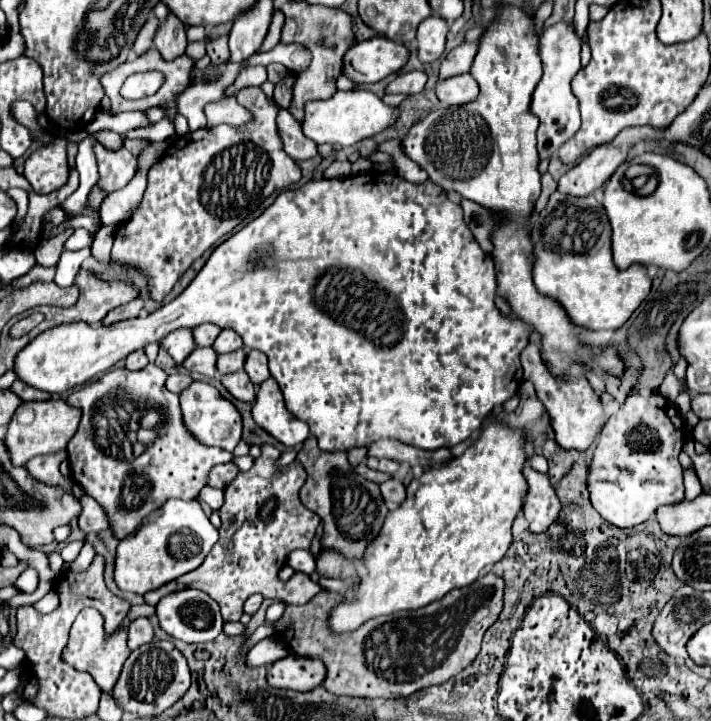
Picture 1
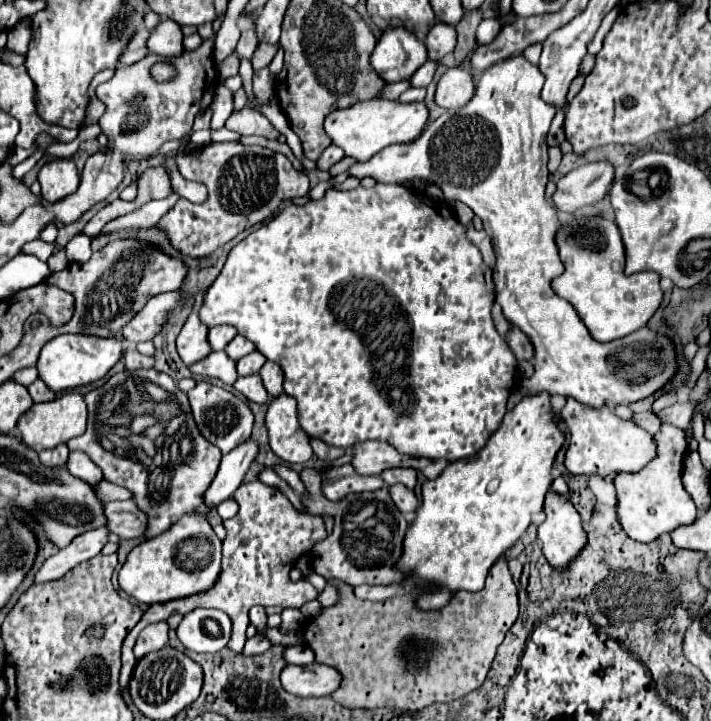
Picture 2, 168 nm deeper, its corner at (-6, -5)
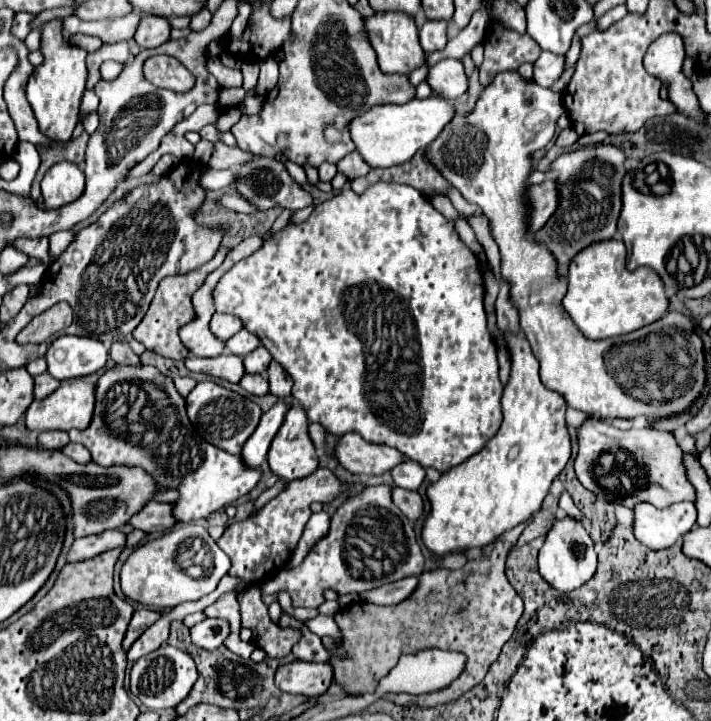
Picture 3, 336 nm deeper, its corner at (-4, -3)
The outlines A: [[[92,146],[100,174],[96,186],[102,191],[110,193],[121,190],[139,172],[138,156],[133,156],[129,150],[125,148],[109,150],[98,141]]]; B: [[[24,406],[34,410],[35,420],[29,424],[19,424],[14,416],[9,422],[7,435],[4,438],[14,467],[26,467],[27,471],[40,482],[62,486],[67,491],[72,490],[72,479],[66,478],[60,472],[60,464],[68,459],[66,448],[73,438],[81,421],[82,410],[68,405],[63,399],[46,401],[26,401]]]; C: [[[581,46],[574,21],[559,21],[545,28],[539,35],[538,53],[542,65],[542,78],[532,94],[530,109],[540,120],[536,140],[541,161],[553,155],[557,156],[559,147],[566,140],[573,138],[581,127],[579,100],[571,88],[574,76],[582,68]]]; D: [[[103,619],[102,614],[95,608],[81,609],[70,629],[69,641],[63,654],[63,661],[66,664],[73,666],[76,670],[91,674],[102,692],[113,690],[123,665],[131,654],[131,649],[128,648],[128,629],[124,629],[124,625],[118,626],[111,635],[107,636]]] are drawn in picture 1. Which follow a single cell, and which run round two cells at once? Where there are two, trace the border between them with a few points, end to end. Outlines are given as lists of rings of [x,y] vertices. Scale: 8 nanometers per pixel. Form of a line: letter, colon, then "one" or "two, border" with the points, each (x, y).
A: one
B: two, border (65, 450), (58, 449), (50, 453), (37, 454), (25, 466)
C: one
D: one

